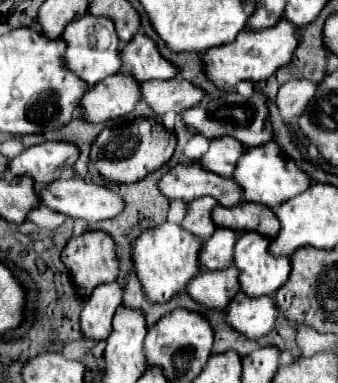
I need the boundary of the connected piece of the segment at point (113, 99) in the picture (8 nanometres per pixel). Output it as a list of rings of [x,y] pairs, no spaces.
[[[114,74],[98,82],[80,100],[80,116],[86,122],[108,122],[130,114],[140,100],[140,84],[122,74]]]

